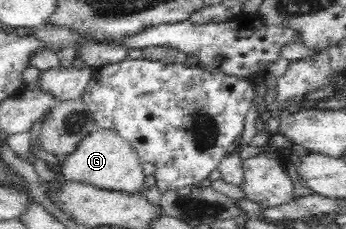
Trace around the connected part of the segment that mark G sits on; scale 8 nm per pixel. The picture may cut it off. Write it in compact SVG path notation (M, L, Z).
M97 128L88 133L73 150L62 157L56 171L65 181L91 184L99 189L121 193L136 193L144 179L142 161L133 146L115 130Z

